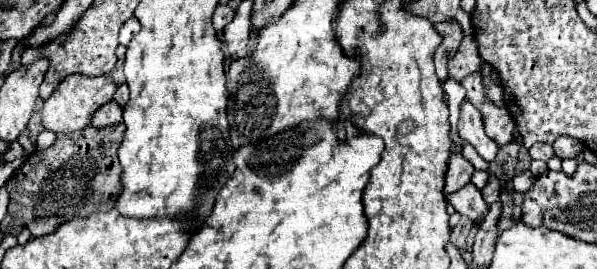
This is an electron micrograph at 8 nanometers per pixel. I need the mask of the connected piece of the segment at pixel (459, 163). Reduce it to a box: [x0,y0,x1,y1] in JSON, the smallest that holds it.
[444,155,474,195]

